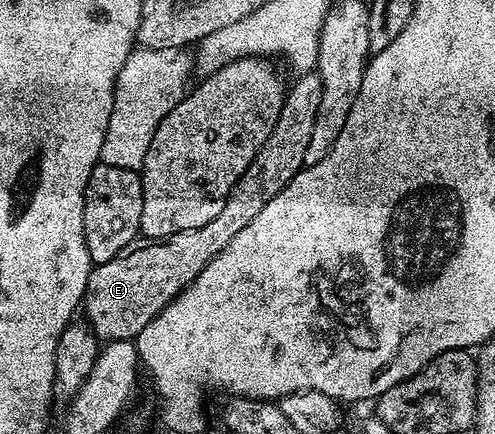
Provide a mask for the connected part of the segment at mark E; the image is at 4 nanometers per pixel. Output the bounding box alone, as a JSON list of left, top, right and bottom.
[82,71,322,341]

